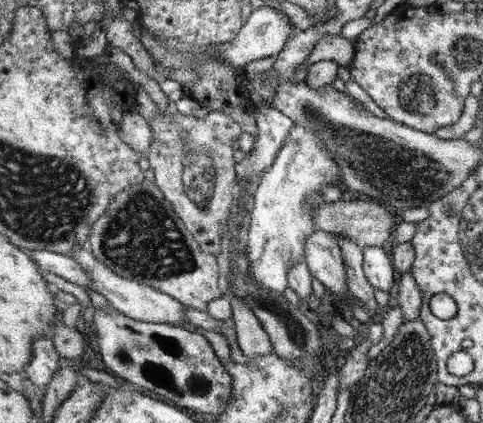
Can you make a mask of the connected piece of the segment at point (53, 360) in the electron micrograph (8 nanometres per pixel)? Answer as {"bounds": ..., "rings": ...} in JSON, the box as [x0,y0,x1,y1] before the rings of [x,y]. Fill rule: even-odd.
{"bounds":[26,339,59,391],"rings":[[[40,339],[34,341],[34,357],[30,361],[30,365],[26,367],[26,373],[30,377],[30,381],[43,385],[46,391],[47,385],[51,377],[59,371],[59,353],[54,349],[52,341],[48,339]]]}

